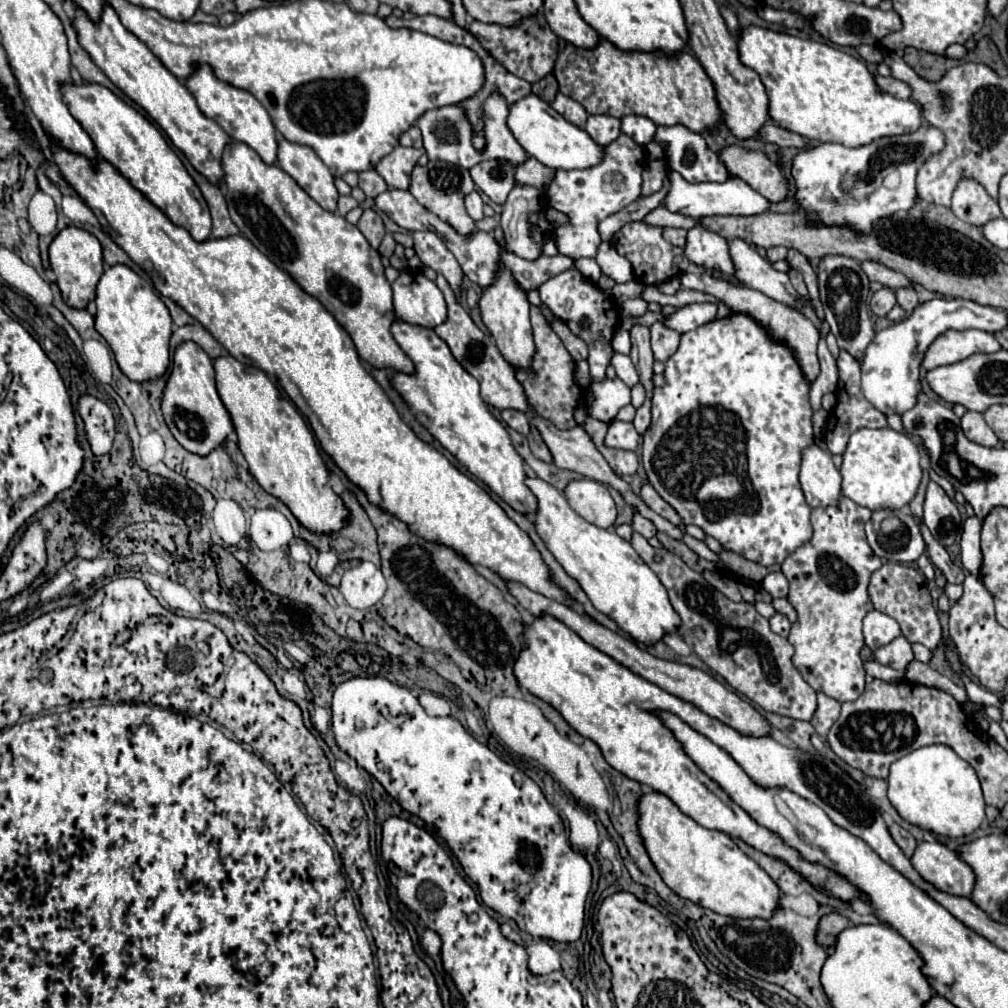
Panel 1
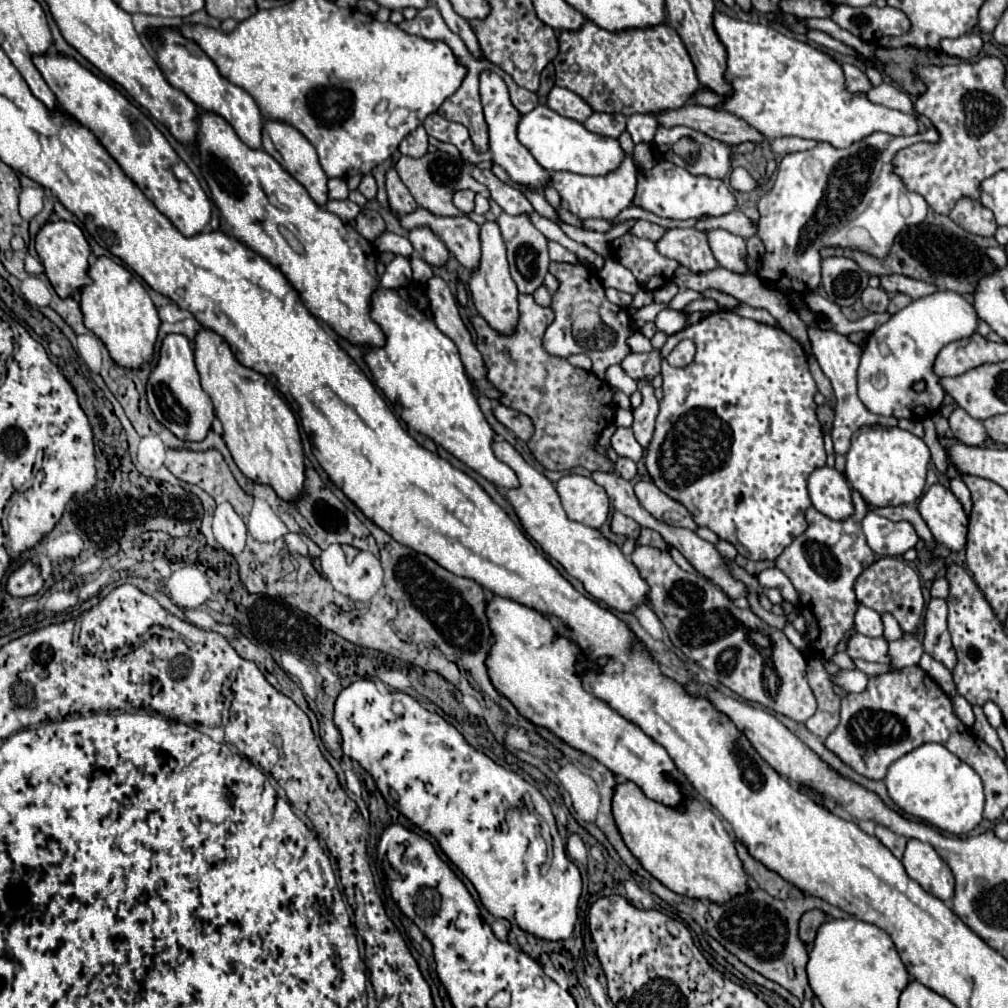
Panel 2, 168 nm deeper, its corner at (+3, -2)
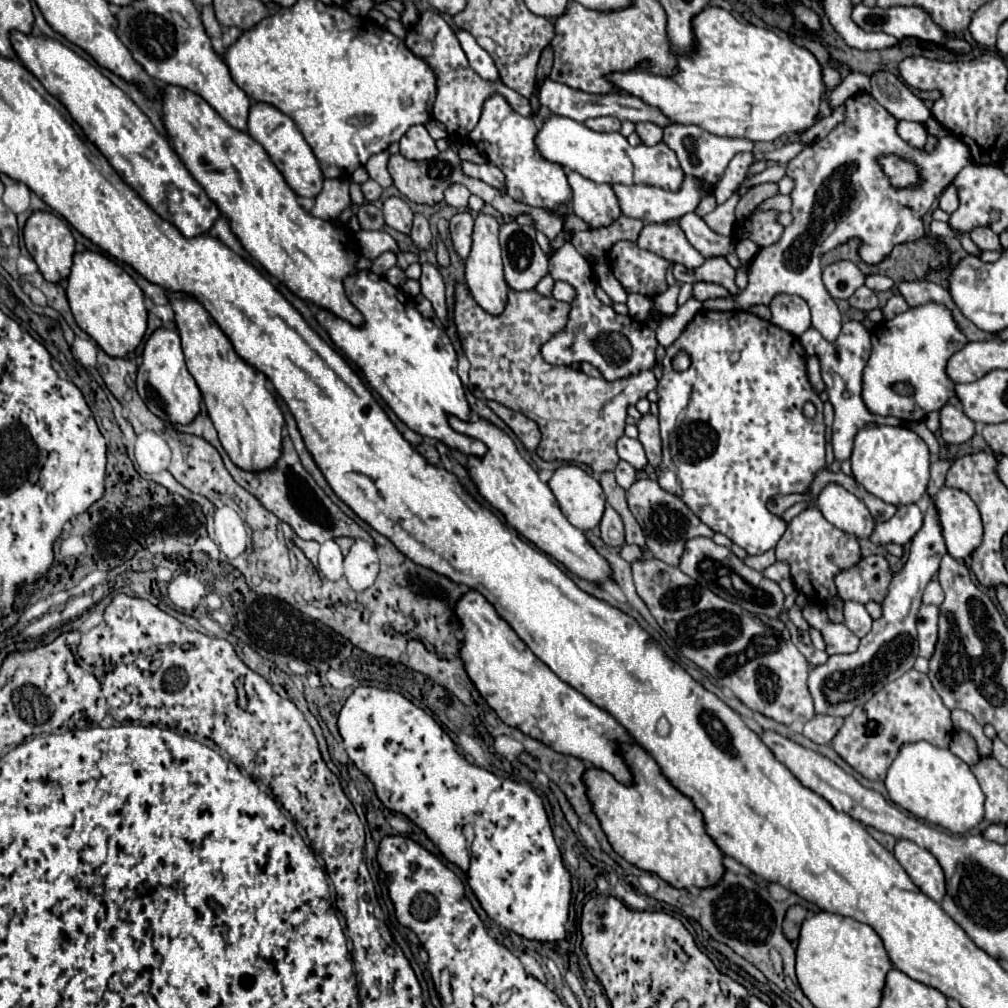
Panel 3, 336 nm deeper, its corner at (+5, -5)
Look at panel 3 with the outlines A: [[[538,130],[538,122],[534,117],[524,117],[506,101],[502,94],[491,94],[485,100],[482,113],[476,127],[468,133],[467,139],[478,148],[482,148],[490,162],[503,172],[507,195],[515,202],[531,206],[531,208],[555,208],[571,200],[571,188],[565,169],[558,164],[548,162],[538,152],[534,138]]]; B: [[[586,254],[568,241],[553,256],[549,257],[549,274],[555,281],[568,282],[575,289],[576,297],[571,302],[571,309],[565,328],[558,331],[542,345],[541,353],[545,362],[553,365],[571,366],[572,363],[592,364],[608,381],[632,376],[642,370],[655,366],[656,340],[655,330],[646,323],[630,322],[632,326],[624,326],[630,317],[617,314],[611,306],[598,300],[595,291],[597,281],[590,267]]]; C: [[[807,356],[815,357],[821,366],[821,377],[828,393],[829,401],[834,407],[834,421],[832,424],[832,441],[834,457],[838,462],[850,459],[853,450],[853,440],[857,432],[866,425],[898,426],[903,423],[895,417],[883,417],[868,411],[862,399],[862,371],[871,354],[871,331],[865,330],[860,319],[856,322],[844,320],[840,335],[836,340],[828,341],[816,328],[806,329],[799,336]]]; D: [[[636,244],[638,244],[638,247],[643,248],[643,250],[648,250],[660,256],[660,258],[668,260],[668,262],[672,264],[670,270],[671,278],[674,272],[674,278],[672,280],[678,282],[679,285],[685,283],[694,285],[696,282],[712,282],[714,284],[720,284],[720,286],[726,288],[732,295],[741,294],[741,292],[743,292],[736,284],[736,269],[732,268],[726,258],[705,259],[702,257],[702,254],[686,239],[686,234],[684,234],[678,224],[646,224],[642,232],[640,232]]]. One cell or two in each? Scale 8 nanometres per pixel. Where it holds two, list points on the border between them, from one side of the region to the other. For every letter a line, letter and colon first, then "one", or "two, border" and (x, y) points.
A: one
B: one
C: one
D: two, border (705, 259), (694, 269), (687, 269), (680, 263), (672, 264)

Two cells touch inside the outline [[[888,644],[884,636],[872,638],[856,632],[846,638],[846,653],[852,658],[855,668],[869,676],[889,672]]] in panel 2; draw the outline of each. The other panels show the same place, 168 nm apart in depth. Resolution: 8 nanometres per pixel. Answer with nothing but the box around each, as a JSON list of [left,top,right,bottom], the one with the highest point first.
[[846,632,888,664],[853,660,889,676]]

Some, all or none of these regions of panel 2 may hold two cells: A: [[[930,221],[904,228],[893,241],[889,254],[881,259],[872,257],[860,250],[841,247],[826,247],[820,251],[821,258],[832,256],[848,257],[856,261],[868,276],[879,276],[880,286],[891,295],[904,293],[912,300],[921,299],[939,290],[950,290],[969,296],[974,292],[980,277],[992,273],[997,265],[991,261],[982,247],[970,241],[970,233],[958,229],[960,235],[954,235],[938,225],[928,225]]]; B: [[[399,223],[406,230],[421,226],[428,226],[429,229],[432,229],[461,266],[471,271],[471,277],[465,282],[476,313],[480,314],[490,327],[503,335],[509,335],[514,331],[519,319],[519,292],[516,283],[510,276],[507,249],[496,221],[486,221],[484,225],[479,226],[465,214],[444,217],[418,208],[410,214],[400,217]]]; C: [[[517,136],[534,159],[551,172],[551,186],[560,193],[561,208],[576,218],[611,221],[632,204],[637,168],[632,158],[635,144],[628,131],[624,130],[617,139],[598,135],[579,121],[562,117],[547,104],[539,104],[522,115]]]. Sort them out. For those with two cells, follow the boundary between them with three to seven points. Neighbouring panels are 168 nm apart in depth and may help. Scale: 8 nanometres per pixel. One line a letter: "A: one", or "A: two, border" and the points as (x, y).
A: two, border (879, 276), (894, 273), (903, 274), (911, 278), (932, 282), (939, 289)
B: two, border (480, 226), (478, 232), (480, 256), (477, 266), (471, 272)
C: two, border (617, 137), (625, 156), (615, 169), (600, 175), (580, 174), (568, 170), (551, 172)

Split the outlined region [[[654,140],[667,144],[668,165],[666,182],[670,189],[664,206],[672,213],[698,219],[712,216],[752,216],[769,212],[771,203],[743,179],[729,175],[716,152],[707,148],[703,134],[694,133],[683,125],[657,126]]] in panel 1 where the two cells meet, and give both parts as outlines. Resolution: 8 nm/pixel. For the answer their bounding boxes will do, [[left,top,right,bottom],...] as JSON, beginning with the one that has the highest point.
[[654,124,729,183],[664,170,771,219]]

